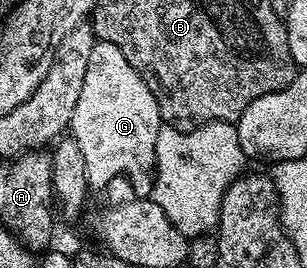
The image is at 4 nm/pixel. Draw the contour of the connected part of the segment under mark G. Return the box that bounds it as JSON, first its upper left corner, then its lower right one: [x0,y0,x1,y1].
[69,40,161,190]

